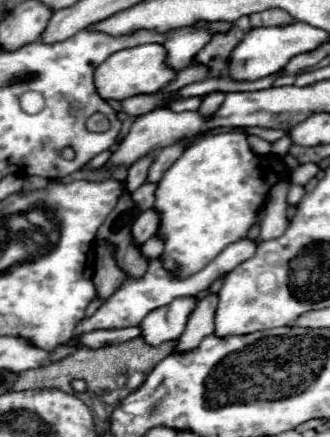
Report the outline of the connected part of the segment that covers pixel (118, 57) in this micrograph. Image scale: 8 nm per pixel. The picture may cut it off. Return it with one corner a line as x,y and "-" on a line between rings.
144,43
112,53
96,71
96,87
104,99
126,99
126,95
140,95
150,91
160,91
172,83
178,75
176,69
166,65
166,49
160,43

